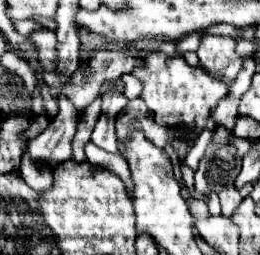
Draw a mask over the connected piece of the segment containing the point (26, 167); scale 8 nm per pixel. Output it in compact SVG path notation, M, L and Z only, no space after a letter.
M59 95L58 105L59 113L57 113L55 121L53 121L39 137L31 139L31 145L23 151L23 157L21 157L21 167L19 167L21 177L23 177L23 181L25 181L31 189L35 189L35 191L39 191L39 193L51 189L51 183L53 183L51 169L53 169L59 161L71 159L71 139L73 139L73 135L75 135L75 131L77 131L79 117L81 117L81 113L75 109L75 105L71 103L69 97Z

